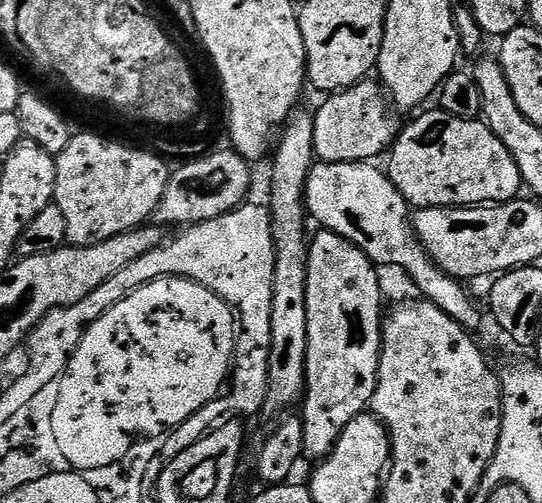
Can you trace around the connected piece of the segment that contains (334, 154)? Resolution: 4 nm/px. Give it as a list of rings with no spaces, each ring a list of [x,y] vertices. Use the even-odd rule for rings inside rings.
[[[374,79],[362,80],[344,92],[326,97],[314,113],[315,131],[321,134],[321,160],[324,164],[371,162],[388,151],[397,139],[396,109],[386,91]]]

